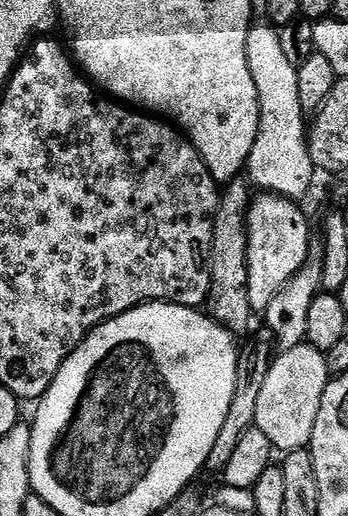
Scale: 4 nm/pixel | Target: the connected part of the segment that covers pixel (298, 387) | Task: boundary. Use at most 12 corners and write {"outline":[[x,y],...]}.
{"outline":[[307,342],[277,352],[255,426],[278,453],[308,448],[330,379]]}

